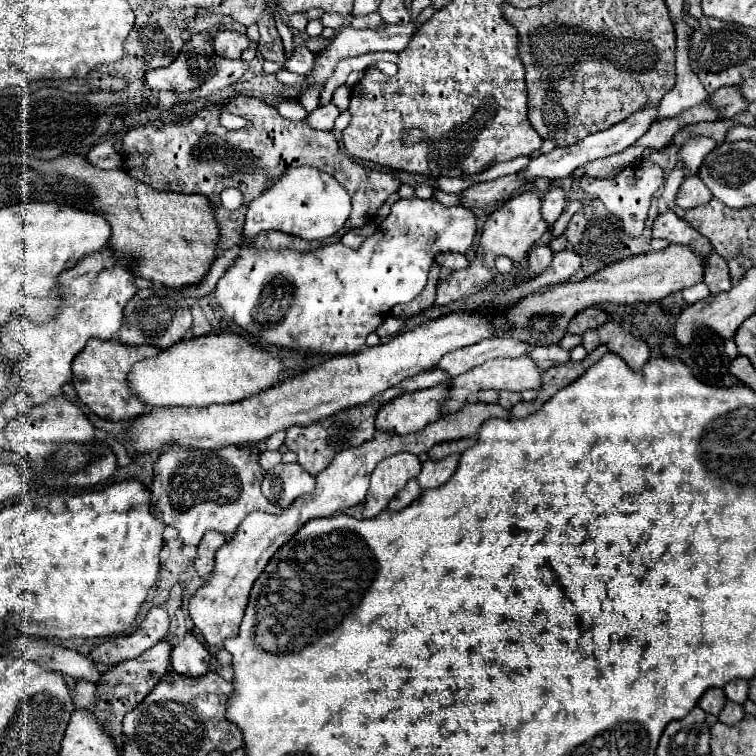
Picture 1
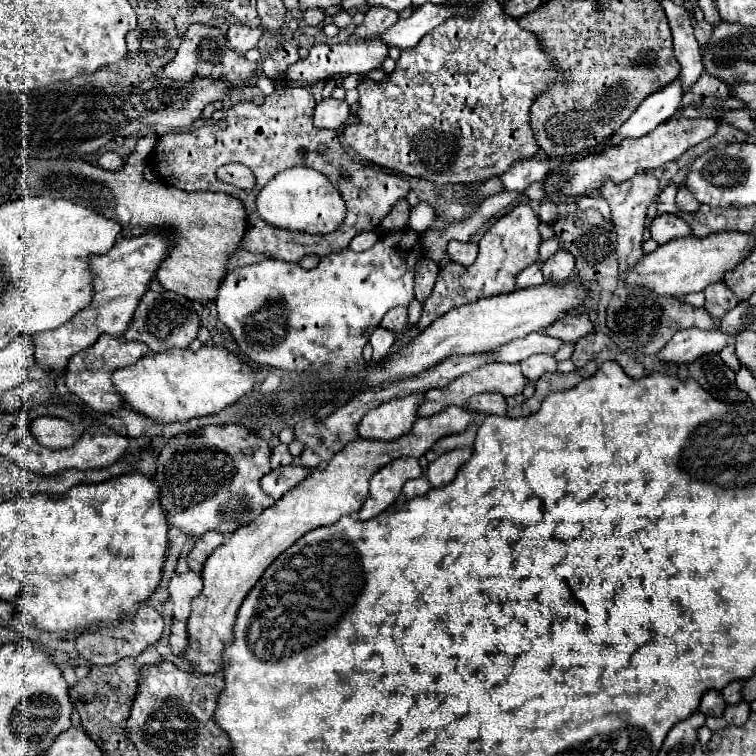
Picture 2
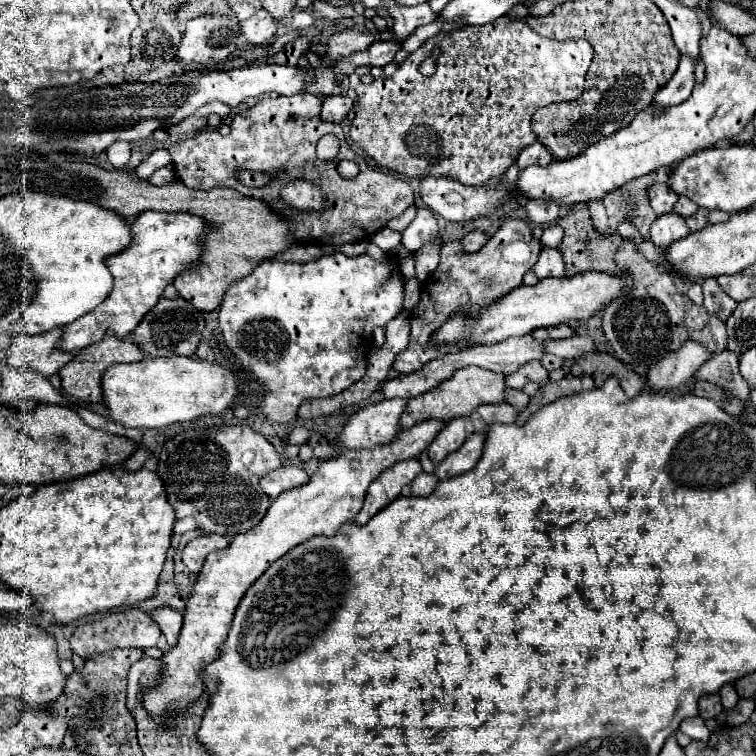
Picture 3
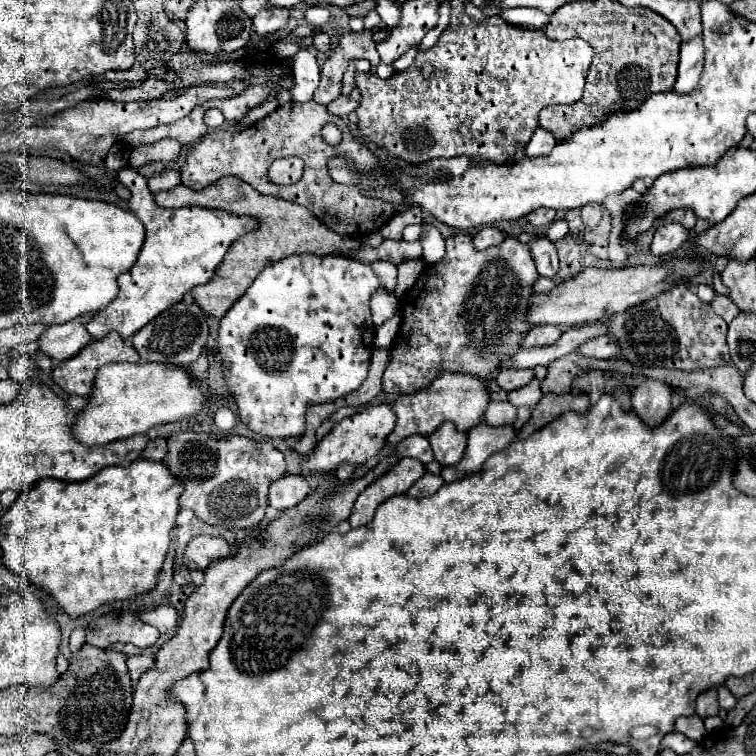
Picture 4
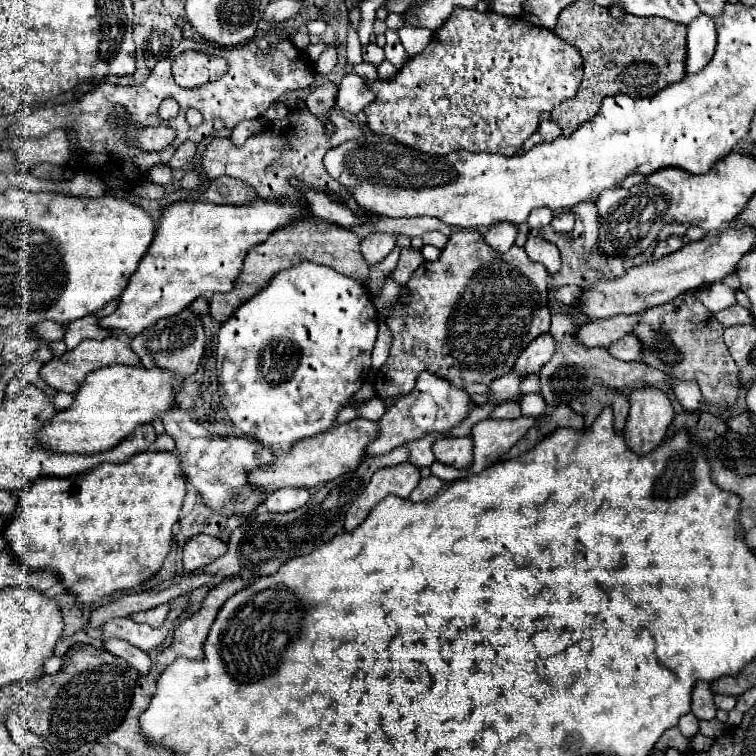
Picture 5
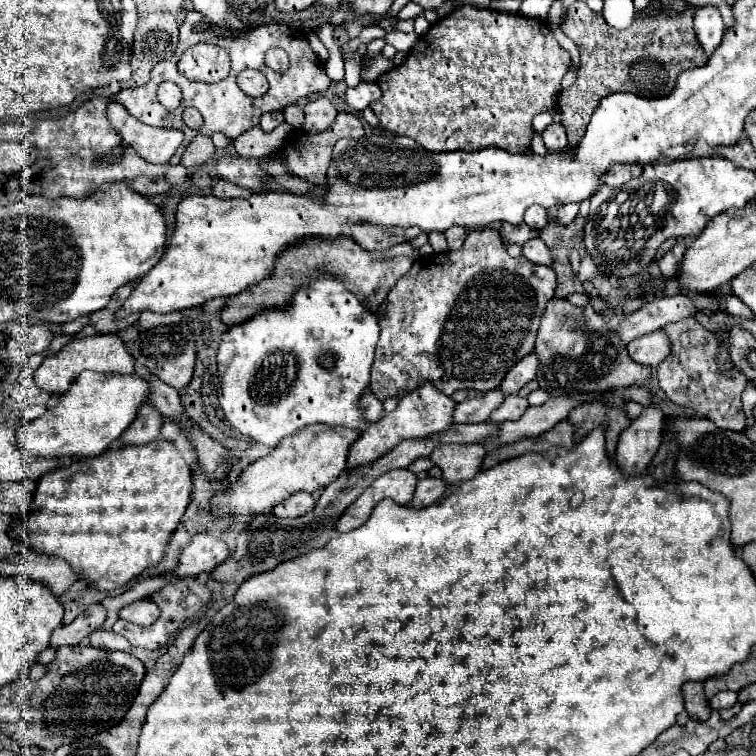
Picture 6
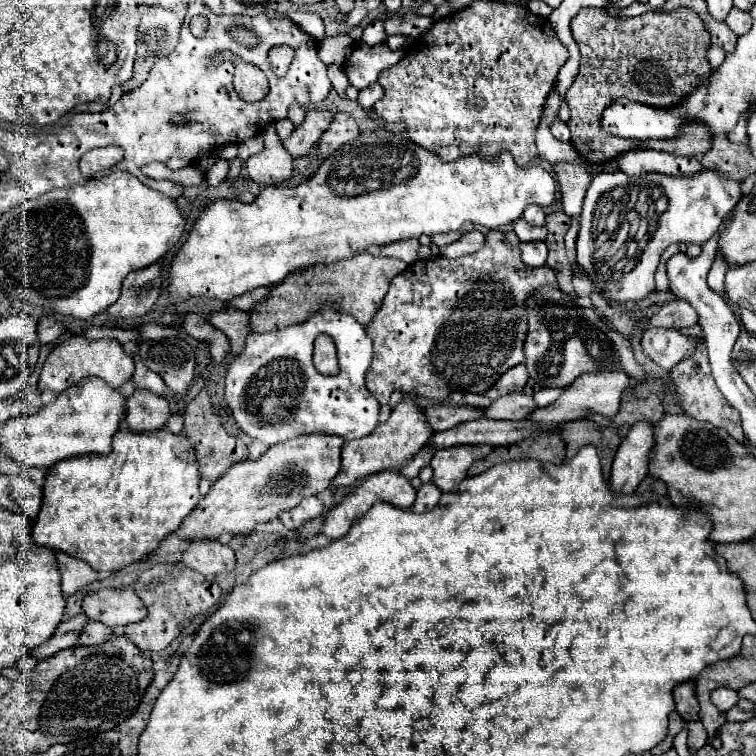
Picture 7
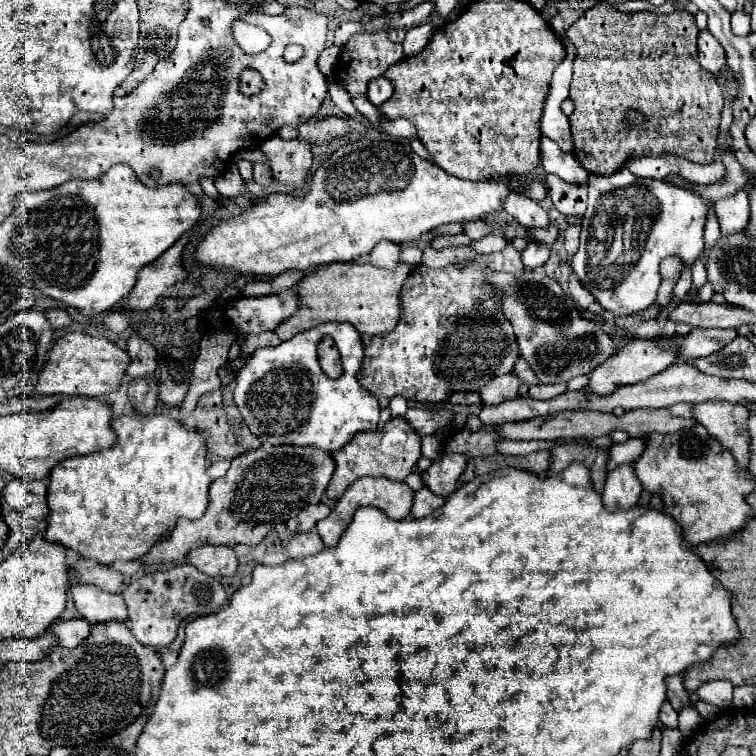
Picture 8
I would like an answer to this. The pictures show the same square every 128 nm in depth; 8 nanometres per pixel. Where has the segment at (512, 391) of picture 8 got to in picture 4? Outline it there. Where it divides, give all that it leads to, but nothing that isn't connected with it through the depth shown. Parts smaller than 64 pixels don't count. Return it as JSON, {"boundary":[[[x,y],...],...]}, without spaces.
{"boundary":[[[534,326],[524,336],[524,346],[546,346],[560,338],[562,330],[556,326]]]}

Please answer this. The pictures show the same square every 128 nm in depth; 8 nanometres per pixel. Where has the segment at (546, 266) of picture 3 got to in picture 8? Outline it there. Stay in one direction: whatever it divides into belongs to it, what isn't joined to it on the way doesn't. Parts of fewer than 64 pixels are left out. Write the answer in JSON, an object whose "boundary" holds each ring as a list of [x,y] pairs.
{"boundary":[[[528,242],[528,246],[524,248],[522,252],[522,262],[526,268],[538,268],[542,266],[550,256],[550,248],[546,244],[540,244],[540,242]]]}

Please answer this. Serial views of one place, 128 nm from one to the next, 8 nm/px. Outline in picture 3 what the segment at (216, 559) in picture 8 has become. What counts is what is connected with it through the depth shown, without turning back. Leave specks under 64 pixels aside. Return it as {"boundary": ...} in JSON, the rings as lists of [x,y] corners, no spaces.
{"boundary":[[[204,534],[204,536],[198,536],[194,538],[192,542],[186,544],[184,552],[182,552],[182,560],[186,564],[186,568],[190,572],[200,572],[206,556],[214,550],[220,550],[220,548],[226,548],[230,542],[226,536],[220,536],[220,534]]]}

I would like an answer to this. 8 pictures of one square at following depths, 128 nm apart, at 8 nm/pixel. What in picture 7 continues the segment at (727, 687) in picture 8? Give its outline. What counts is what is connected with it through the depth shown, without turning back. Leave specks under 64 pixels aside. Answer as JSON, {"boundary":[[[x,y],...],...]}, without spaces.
{"boundary":[[[716,688],[710,698],[712,698],[712,704],[720,712],[728,712],[738,702],[738,694],[734,690],[730,690],[730,688]]]}

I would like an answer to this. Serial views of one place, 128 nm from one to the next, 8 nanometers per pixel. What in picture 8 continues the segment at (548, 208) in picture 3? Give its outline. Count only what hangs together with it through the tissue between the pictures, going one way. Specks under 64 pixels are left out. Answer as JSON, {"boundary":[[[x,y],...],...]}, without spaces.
{"boundary":[[[510,194],[504,204],[504,210],[526,228],[546,228],[550,224],[544,208],[538,202],[528,200],[520,194]]]}

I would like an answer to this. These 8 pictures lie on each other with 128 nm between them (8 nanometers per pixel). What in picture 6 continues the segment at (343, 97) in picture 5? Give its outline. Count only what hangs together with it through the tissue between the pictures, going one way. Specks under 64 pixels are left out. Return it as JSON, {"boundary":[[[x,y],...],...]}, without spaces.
{"boundary":[[[360,82],[354,88],[346,88],[346,104],[358,112],[370,106],[370,102],[378,100],[382,96],[376,82]]]}

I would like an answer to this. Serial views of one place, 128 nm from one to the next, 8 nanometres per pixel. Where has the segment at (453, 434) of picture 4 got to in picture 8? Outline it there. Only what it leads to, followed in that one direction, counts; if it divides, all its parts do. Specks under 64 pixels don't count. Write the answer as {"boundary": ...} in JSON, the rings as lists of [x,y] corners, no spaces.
{"boundary":[[[442,454],[438,460],[432,462],[432,466],[422,474],[424,484],[440,494],[440,496],[450,496],[456,490],[456,482],[460,474],[466,468],[466,456],[464,454]]]}

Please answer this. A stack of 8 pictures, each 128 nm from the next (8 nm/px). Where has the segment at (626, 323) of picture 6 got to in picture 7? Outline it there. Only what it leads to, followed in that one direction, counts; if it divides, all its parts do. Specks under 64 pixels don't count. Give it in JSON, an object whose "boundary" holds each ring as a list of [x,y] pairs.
{"boundary":[[[672,300],[672,302],[664,302],[658,312],[644,324],[644,330],[646,328],[656,328],[656,326],[662,326],[662,328],[690,328],[698,322],[698,314],[696,310],[686,302],[686,300]]]}

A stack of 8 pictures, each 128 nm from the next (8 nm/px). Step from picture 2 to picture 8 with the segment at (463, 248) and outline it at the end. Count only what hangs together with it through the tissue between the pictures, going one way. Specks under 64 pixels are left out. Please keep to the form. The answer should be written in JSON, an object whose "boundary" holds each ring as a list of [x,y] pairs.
{"boundary":[[[546,226],[546,228],[536,228],[536,230],[528,230],[532,240],[538,240],[538,242],[544,242],[544,244],[552,244],[556,238],[558,238],[558,228],[556,226]]]}

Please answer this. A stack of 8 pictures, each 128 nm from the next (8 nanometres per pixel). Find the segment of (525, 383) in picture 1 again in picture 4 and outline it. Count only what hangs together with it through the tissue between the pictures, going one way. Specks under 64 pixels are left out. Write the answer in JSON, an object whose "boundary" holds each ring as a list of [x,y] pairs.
{"boundary":[[[444,372],[426,390],[418,390],[414,394],[402,394],[392,404],[396,412],[396,426],[388,434],[386,442],[390,446],[396,446],[398,442],[402,442],[412,434],[432,434],[446,420],[454,422],[460,432],[468,432],[472,426],[480,424],[480,418],[490,404],[490,392],[486,388],[486,382],[488,382],[486,378],[476,378],[472,374]]]}

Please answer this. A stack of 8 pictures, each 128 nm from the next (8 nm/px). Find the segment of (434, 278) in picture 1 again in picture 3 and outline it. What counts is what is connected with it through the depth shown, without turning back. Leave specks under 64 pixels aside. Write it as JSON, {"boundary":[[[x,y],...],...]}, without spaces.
{"boundary":[[[406,256],[404,260],[400,260],[399,270],[406,280],[408,280],[408,278],[414,278],[414,274],[416,274],[416,262],[414,262],[414,256]]]}

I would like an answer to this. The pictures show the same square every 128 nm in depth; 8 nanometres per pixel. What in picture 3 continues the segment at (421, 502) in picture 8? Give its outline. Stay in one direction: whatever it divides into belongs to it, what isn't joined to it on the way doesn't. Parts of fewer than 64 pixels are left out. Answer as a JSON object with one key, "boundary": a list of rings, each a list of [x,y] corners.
{"boundary":[[[422,472],[420,476],[416,476],[416,480],[412,480],[410,494],[412,496],[430,496],[434,492],[436,484],[438,484],[438,478],[434,474]]]}

